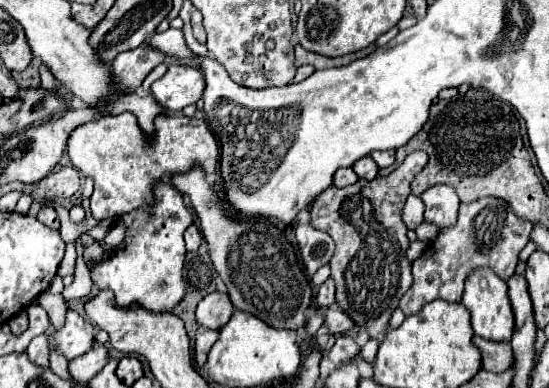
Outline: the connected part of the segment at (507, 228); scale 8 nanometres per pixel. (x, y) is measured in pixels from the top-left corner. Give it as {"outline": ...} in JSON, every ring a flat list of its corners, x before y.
{"outline":[[483,197,471,203,461,203,457,223,443,229,435,243,431,243,425,253,413,261,413,285,399,301,401,311,405,315,415,315,425,303,435,299,461,301,465,277,479,265,491,267,503,281,509,281,521,249,529,243,531,229,533,223,513,215,509,203,501,199]]}

